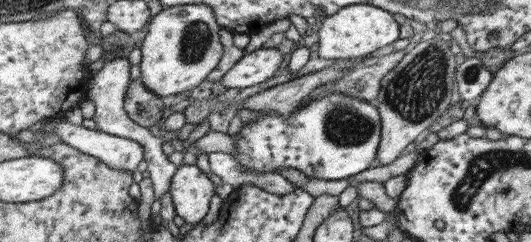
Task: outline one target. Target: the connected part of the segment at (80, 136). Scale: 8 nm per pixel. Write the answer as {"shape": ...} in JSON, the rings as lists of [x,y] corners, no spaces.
{"shape":[[[60,117],[49,119],[41,131],[55,132],[63,143],[91,155],[113,170],[133,172],[143,158],[143,149],[136,141],[107,135],[102,131],[71,125]]]}

